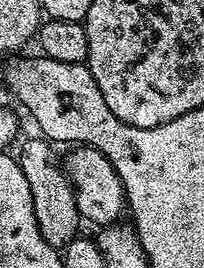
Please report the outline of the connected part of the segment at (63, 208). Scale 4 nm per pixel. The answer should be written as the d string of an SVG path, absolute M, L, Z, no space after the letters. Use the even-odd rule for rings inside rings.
M29 139L21 147L19 162L27 185L31 185L31 201L35 205L35 221L45 240L58 249L64 249L71 240L78 238L77 195L73 191L68 175L65 174L59 155L49 148L45 139Z

